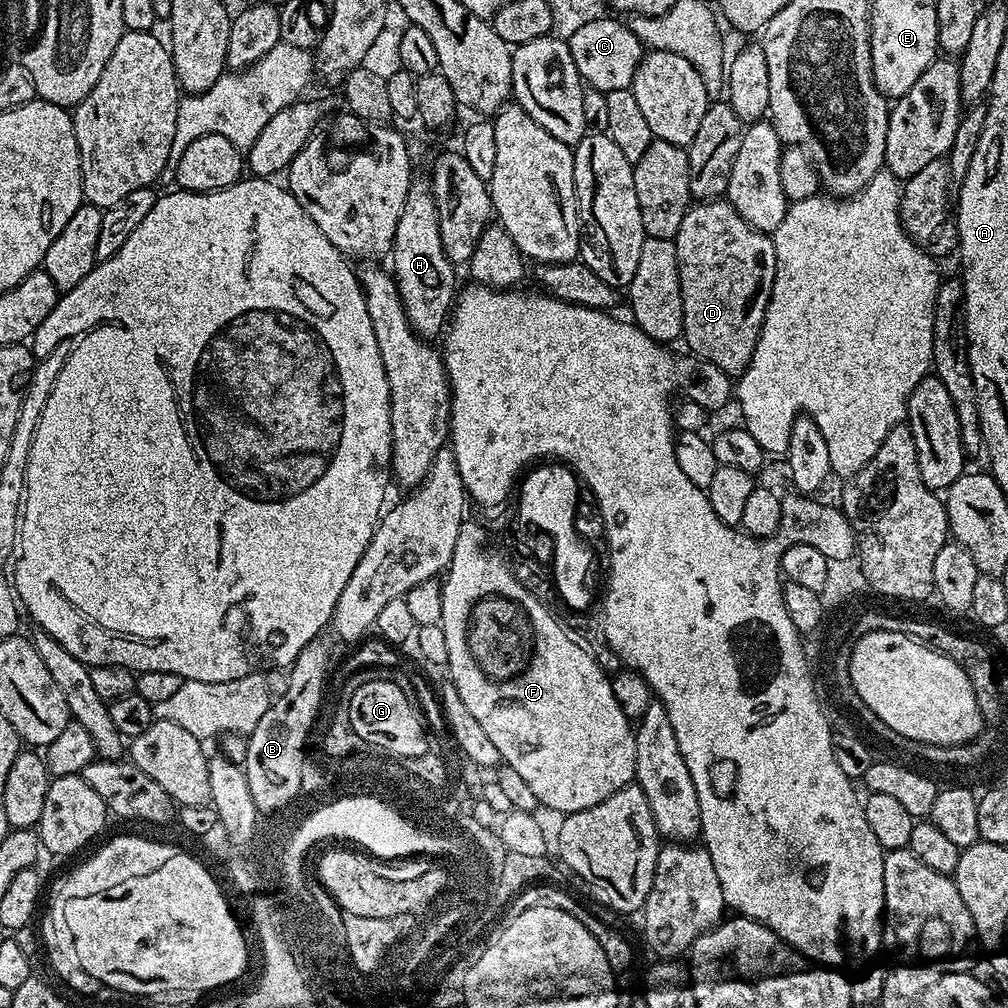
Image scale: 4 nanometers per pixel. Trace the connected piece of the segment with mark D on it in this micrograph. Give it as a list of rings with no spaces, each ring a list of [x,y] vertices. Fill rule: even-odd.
[[[717,198],[696,202],[689,207],[686,218],[682,218],[682,226],[678,226],[674,243],[682,290],[683,343],[688,343],[689,353],[718,366],[718,370],[728,376],[739,377],[750,366],[750,358],[754,354],[754,346],[758,342],[774,286],[776,247],[771,235],[750,226],[727,199]]]

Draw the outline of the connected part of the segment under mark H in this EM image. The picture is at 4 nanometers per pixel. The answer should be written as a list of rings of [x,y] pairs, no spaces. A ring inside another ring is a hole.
[[[414,182],[406,194],[406,206],[402,206],[402,218],[398,218],[398,230],[394,230],[390,271],[396,279],[398,294],[406,310],[406,318],[412,329],[424,340],[435,341],[445,331],[458,295],[458,279],[455,264],[442,246],[442,234],[438,230],[438,210],[427,183]]]

